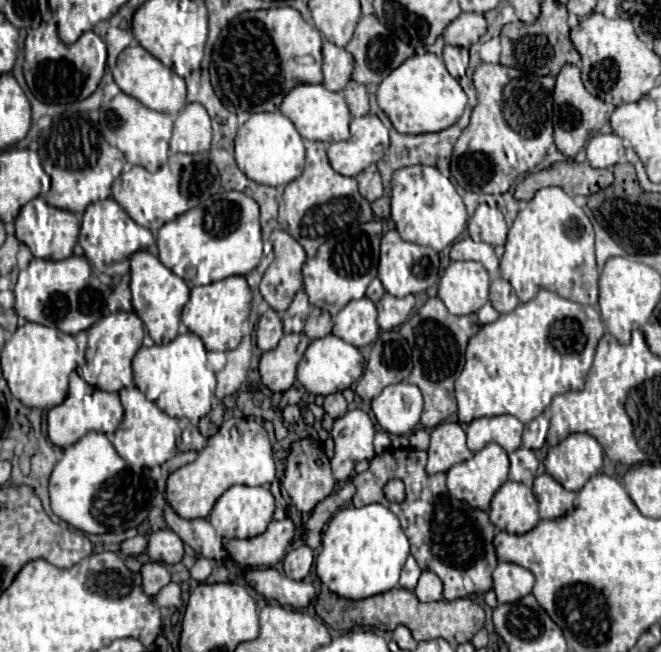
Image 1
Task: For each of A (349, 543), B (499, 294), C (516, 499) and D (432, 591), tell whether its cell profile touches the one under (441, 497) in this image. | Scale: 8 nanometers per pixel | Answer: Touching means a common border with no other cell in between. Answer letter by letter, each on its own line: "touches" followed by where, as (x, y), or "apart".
A: touches (394, 514)
B: apart
C: touches (491, 521)
D: touches (437, 577)

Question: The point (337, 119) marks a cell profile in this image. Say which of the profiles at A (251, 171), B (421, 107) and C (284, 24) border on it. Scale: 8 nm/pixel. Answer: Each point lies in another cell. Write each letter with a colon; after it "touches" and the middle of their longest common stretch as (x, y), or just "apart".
A: touches (291, 123)
B: apart
C: touches (296, 85)

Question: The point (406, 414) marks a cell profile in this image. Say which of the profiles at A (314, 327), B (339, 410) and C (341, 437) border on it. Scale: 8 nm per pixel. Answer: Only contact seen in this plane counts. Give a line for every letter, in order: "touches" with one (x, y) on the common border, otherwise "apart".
A: apart
B: apart
C: touches (373, 418)

